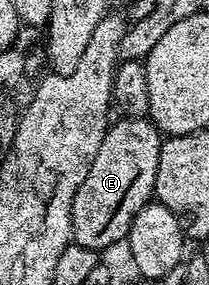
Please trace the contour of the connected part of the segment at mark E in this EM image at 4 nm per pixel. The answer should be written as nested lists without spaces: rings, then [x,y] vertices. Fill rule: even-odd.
[[[126,118],[119,119],[120,121],[115,124],[112,123],[107,130],[106,135],[103,136],[101,146],[98,147],[97,154],[94,156],[93,162],[90,164],[89,174],[86,176],[84,182],[78,187],[77,194],[73,198],[73,206],[70,208],[70,224],[72,241],[83,246],[85,249],[93,249],[101,252],[109,246],[109,244],[126,237],[130,233],[132,222],[135,220],[135,216],[144,207],[148,200],[154,195],[156,174],[157,174],[157,163],[160,161],[160,146],[163,141],[162,133],[150,119],[146,120],[129,120]]]

